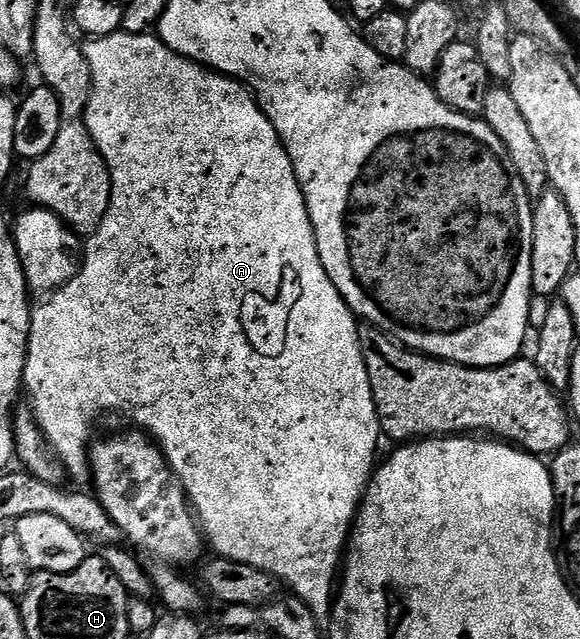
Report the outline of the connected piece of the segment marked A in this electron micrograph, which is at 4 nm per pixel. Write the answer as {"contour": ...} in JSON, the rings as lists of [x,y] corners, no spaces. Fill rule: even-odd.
{"contour":[[[119,31],[110,36],[86,39],[83,51],[91,74],[85,121],[95,146],[109,167],[113,183],[111,202],[103,222],[84,245],[81,271],[33,308],[23,381],[27,396],[29,392],[28,407],[70,481],[90,479],[91,445],[95,440],[93,427],[97,419],[108,412],[126,416],[133,423],[130,425],[148,432],[160,446],[173,473],[185,487],[208,547],[210,544],[220,559],[255,566],[276,577],[284,587],[285,584],[289,587],[286,589],[291,590],[292,595],[308,602],[317,621],[328,621],[339,565],[365,489],[375,471],[373,455],[377,452],[377,439],[382,439],[383,433],[361,353],[359,321],[339,290],[335,290],[335,282],[331,282],[327,270],[323,270],[315,230],[291,158],[275,126],[271,126],[267,114],[263,114],[256,95],[246,85],[180,56],[174,48],[164,44],[160,35],[140,36]]]}

